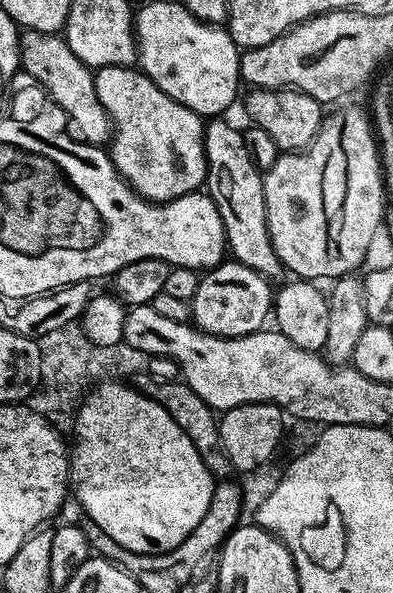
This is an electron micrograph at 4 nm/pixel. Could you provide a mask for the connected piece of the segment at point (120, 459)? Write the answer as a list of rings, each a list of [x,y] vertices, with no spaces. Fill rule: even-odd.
[[[102,379],[83,396],[74,419],[74,445],[72,441],[68,449],[69,488],[73,500],[75,497],[82,504],[85,516],[120,543],[120,547],[137,553],[167,553],[180,547],[200,519],[204,519],[204,511],[208,511],[214,498],[216,478],[165,407],[133,384],[125,383],[122,379]]]

